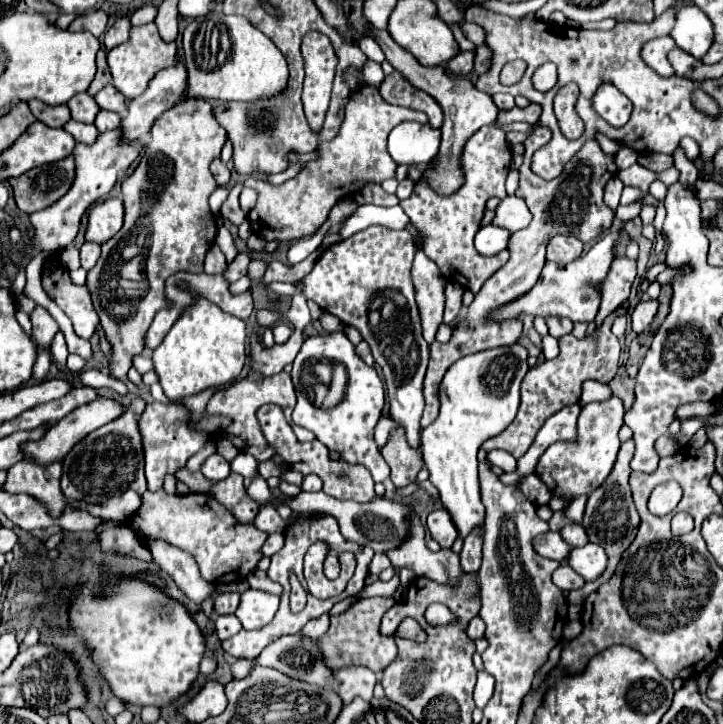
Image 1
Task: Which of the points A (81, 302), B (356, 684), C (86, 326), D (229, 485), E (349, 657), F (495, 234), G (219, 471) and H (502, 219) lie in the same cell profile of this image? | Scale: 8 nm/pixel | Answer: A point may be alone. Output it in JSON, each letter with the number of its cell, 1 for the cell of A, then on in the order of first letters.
{"A":1,"B":2,"C":1,"D":3,"E":4,"F":5,"G":6,"H":7}

